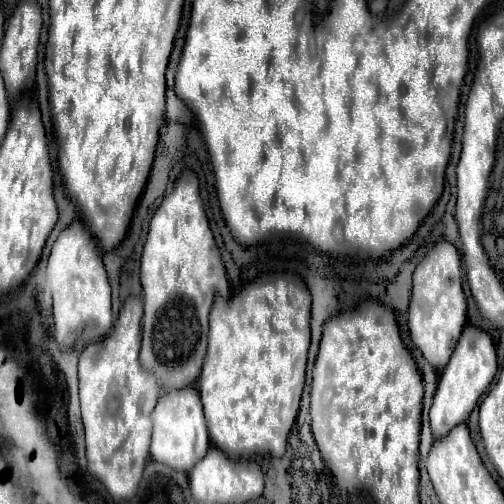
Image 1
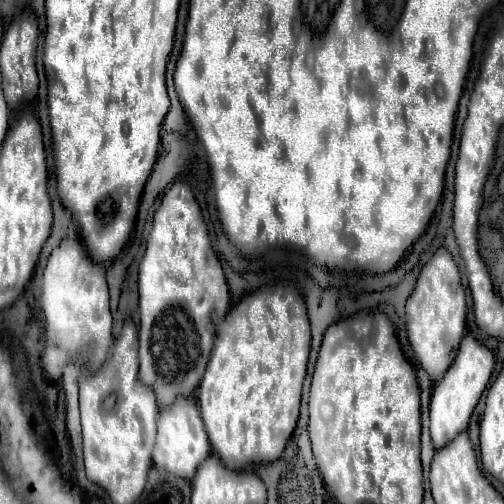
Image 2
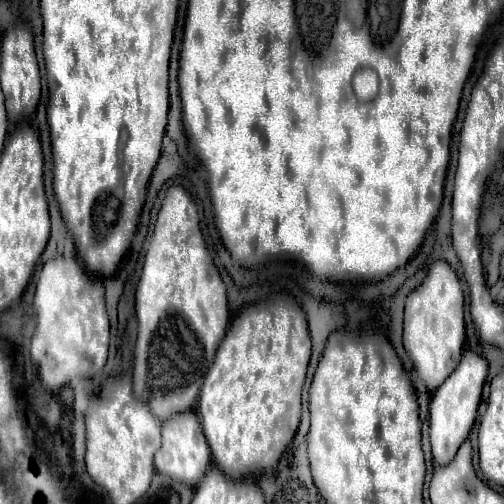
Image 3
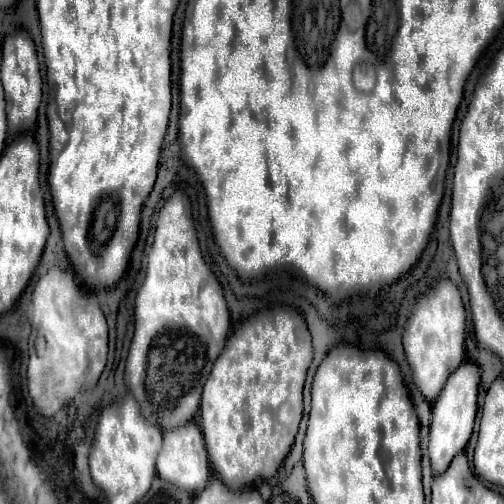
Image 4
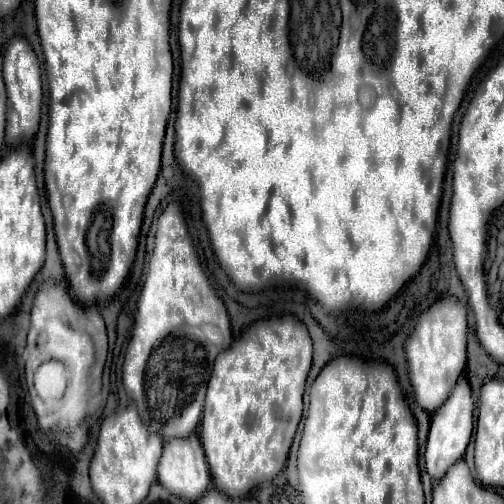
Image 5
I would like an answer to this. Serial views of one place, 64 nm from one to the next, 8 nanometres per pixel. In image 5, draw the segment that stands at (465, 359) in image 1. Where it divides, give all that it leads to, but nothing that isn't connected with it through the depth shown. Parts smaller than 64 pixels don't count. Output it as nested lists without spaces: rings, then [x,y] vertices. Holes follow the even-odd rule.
[[[460,376],[460,384],[456,384],[456,388],[452,388],[452,396],[448,396],[448,400],[434,412],[432,424],[430,424],[430,434],[428,434],[428,446],[426,446],[426,470],[432,476],[434,482],[438,482],[448,468],[464,456],[466,446],[470,442],[474,430],[474,396],[472,396],[472,384],[468,380],[468,376]]]

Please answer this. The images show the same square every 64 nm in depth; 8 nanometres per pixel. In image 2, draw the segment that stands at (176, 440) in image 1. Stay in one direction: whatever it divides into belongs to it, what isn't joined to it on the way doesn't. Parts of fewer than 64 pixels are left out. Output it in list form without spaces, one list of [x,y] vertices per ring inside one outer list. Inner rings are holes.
[[[188,396],[188,400],[176,400],[176,404],[172,404],[172,408],[160,408],[156,448],[152,454],[152,462],[156,466],[166,468],[174,476],[190,480],[196,474],[196,468],[206,460],[206,456],[210,452],[212,452],[212,448],[208,444],[208,434],[204,432],[200,408],[192,396]]]

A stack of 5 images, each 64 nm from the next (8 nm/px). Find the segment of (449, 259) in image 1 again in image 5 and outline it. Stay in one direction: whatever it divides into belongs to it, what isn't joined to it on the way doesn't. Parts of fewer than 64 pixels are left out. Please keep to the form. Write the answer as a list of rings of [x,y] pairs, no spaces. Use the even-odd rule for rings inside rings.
[[[440,296],[418,316],[416,326],[404,344],[416,402],[428,412],[442,406],[466,366],[466,330],[466,308],[454,296]]]

